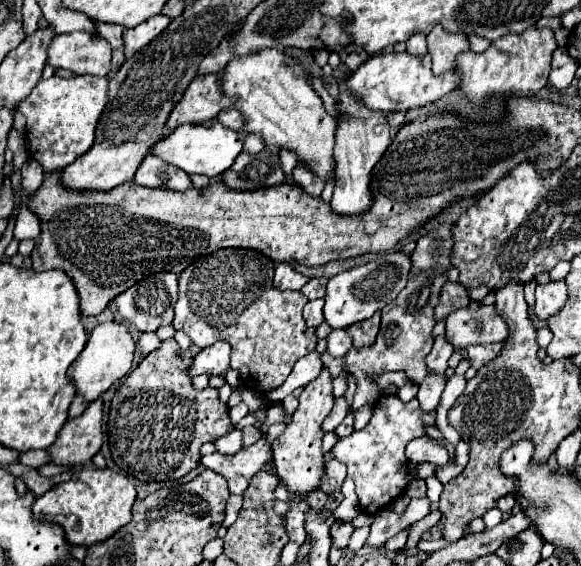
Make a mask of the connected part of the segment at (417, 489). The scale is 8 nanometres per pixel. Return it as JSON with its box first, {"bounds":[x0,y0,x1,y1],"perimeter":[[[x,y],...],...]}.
{"bounds":[406,480,426,498],"perimeter":[[[412,480],[406,488],[406,496],[410,496],[410,498],[426,496],[426,482],[424,480]]]}

